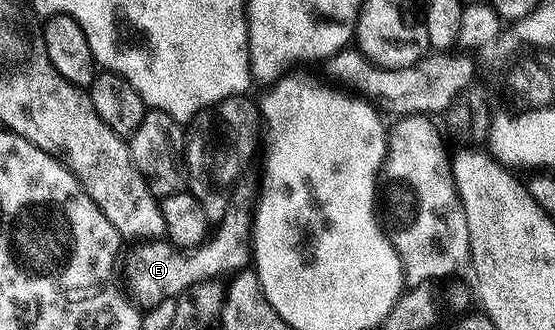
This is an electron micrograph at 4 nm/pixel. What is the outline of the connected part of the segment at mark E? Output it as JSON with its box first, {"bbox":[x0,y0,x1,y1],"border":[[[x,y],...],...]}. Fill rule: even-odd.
{"bbox":[125,179,257,310],"border":[[[247,179],[240,180],[235,190],[231,192],[229,203],[225,207],[225,215],[223,220],[218,222],[216,231],[213,235],[208,236],[203,244],[198,245],[196,249],[188,249],[186,251],[174,246],[166,239],[147,239],[139,245],[131,254],[125,257],[125,288],[133,298],[136,305],[144,310],[153,308],[157,303],[161,303],[165,299],[174,297],[178,299],[189,287],[201,283],[202,281],[210,281],[212,279],[222,278],[222,273],[226,275],[234,274],[236,271],[242,271],[248,268],[251,261],[251,224],[255,218],[255,202],[257,200],[257,189],[253,184],[250,185]]]}

